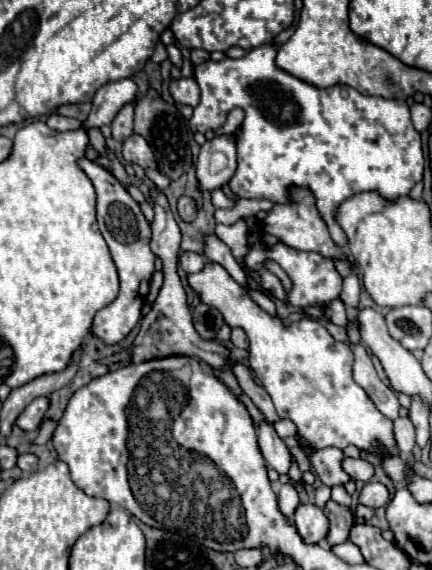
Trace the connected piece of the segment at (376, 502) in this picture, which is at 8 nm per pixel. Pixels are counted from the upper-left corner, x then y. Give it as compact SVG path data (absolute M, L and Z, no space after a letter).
M367 482L359 492L359 504L369 508L381 508L389 500L389 490L379 482Z

